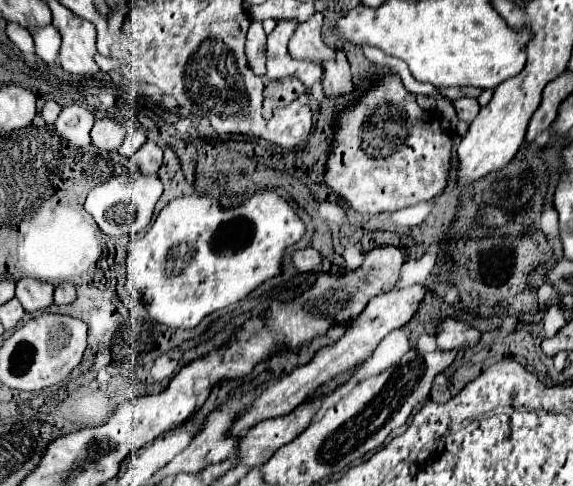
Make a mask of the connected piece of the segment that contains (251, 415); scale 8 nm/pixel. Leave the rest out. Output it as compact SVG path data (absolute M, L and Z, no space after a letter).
M416 284L416 286L406 286L406 288L394 288L386 294L380 294L378 298L372 298L370 306L366 306L366 310L354 322L350 322L350 326L346 328L346 332L342 334L340 340L320 348L308 364L298 366L290 374L284 374L278 382L268 384L268 388L254 400L254 406L250 406L250 410L246 410L246 414L242 414L242 418L238 420L238 426L234 426L234 430L238 430L238 434L244 434L260 420L290 414L290 410L294 410L294 406L302 404L322 384L334 380L338 374L342 374L358 364L364 364L372 356L372 350L378 346L378 342L388 332L408 324L408 320L420 308L424 296L426 296L426 288L422 284Z

